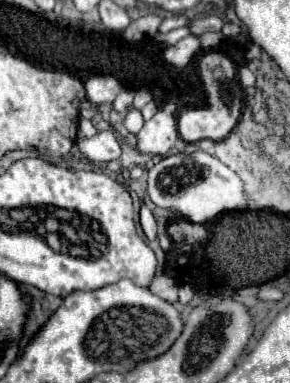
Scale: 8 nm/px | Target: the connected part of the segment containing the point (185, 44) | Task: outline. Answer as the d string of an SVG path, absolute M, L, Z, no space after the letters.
M188 35L180 39L176 45L164 49L164 59L174 67L184 67L190 63L190 59L202 49L202 43L196 35Z

